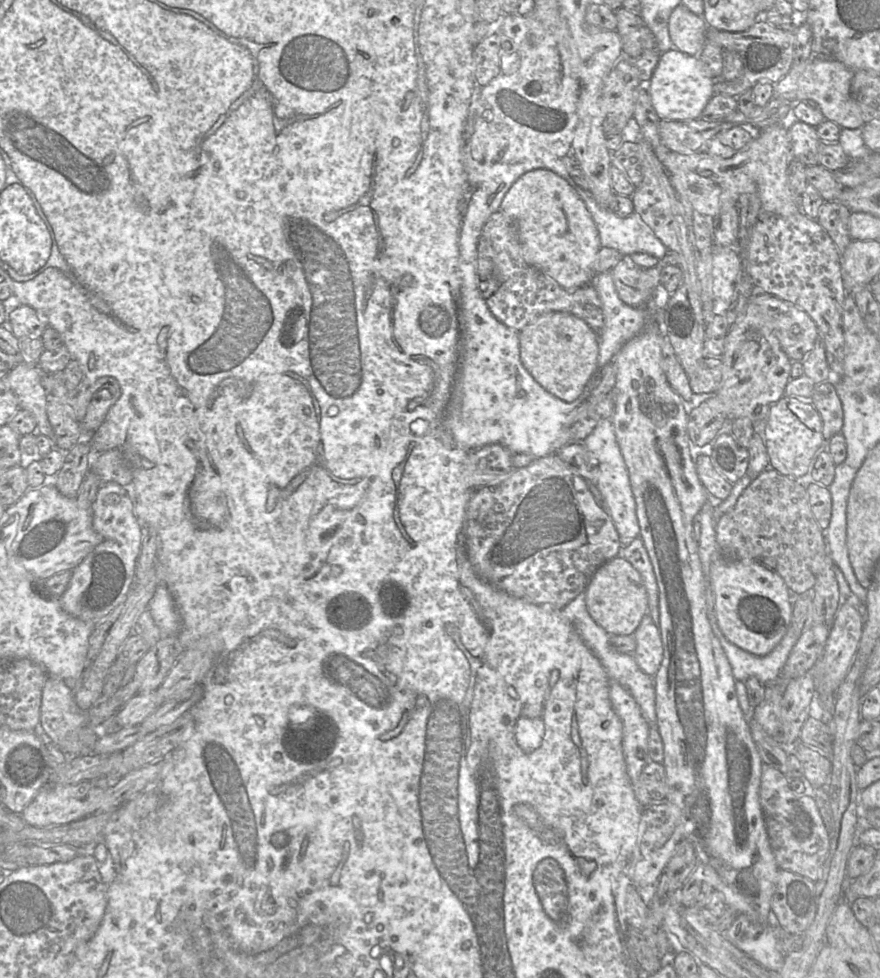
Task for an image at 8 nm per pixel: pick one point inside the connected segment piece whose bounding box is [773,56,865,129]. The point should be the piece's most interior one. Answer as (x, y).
(828, 82)

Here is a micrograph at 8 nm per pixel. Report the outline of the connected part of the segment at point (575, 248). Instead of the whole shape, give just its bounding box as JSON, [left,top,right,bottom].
[499,169,601,291]

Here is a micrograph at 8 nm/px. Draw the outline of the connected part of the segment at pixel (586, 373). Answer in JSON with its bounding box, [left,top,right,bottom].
[519,312,597,402]

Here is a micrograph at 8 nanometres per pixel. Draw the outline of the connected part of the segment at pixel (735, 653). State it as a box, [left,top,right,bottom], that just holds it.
[713,628,801,684]

